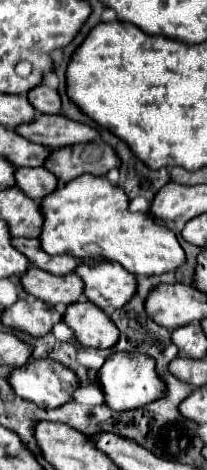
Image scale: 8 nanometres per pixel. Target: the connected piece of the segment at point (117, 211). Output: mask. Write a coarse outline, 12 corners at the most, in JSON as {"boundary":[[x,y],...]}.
{"boundary":[[107,177],[41,201],[53,255],[133,275],[185,265],[175,233]]}

